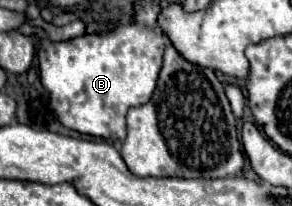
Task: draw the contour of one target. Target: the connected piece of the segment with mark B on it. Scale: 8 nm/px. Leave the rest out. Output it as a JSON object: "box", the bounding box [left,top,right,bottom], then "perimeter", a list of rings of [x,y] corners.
{"box":[39,22,169,138],"perimeter":[[[129,22],[129,26],[117,26],[99,34],[83,34],[69,40],[53,42],[41,38],[39,42],[39,78],[50,95],[50,103],[65,128],[75,132],[97,136],[97,138],[119,138],[127,136],[125,114],[131,106],[145,104],[157,84],[157,76],[163,64],[163,50],[169,44],[167,38],[153,38],[151,30],[143,30],[141,22]]]}

